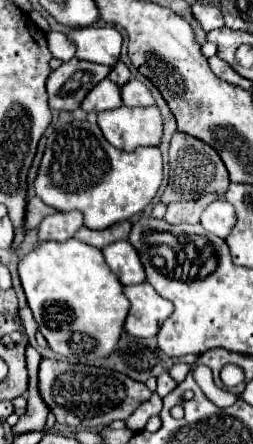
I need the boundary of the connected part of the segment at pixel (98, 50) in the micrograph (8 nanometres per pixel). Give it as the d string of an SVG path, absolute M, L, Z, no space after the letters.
M86 27L68 31L66 37L76 45L76 57L102 65L116 65L122 47L122 35L114 27Z

